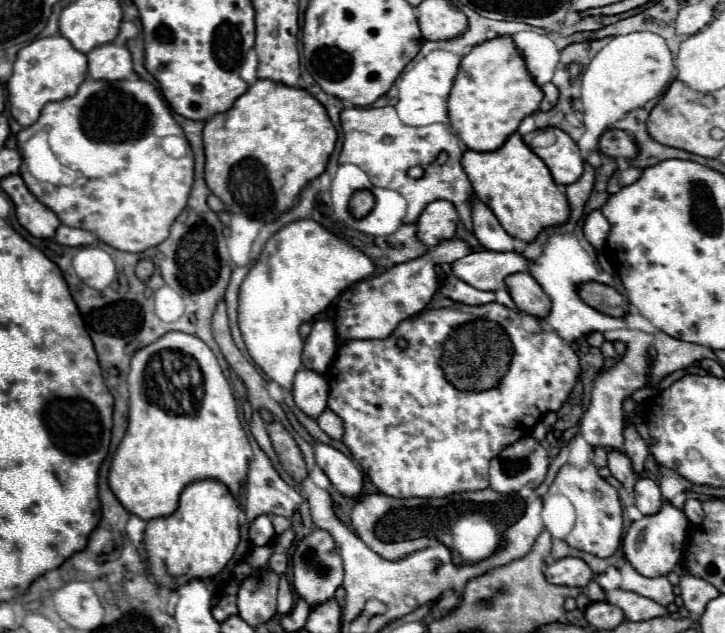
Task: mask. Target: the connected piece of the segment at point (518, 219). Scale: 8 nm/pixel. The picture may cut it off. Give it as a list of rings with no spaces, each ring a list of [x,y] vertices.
[[[513,133],[497,151],[465,151],[461,163],[473,185],[475,197],[495,213],[501,227],[511,237],[531,243],[537,239],[541,229],[567,223],[571,211],[565,193],[553,181],[547,165],[523,143],[519,133]]]

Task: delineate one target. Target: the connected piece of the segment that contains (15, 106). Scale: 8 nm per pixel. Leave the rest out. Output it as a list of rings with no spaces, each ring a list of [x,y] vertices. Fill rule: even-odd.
[[[63,35],[43,37],[29,43],[17,53],[17,59],[13,63],[13,75],[7,81],[9,111],[13,119],[21,127],[33,125],[45,103],[73,97],[79,85],[85,81],[85,75],[87,75],[85,55],[81,55],[81,51],[77,51]]]

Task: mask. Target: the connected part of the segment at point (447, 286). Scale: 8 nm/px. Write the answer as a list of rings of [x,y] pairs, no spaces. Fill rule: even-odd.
[[[449,275],[443,281],[441,295],[449,297],[449,299],[453,299],[457,303],[463,303],[463,305],[485,305],[485,303],[495,301],[495,293],[493,291],[479,291],[479,289],[467,285],[465,281],[457,279],[455,275]]]

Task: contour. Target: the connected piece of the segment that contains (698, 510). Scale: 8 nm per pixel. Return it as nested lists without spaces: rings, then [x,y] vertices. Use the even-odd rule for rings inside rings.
[[[687,499],[687,503],[685,503],[685,515],[687,515],[687,519],[693,523],[693,525],[699,525],[699,523],[703,523],[703,517],[705,517],[705,513],[703,513],[703,505],[701,505],[701,501],[697,501],[697,499]]]

